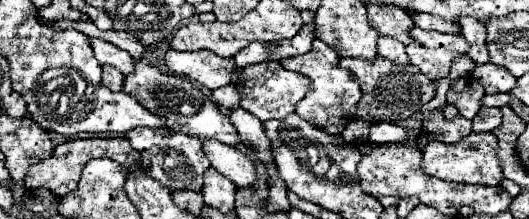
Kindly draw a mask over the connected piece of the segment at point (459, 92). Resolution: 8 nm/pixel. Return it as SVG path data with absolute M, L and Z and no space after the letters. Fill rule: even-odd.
M461 76L451 84L447 92L447 104L453 104L463 118L473 120L481 108L483 96L485 96L483 88L479 88L479 84L471 80L471 76Z

